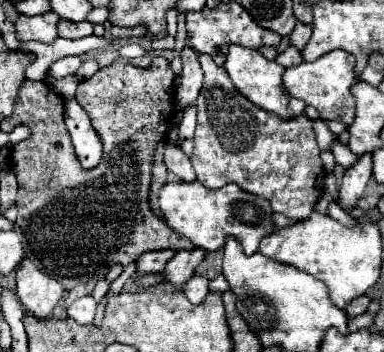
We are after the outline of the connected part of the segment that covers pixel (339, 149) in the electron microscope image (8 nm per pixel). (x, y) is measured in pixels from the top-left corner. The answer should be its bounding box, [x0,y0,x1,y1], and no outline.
[333,144,359,168]

